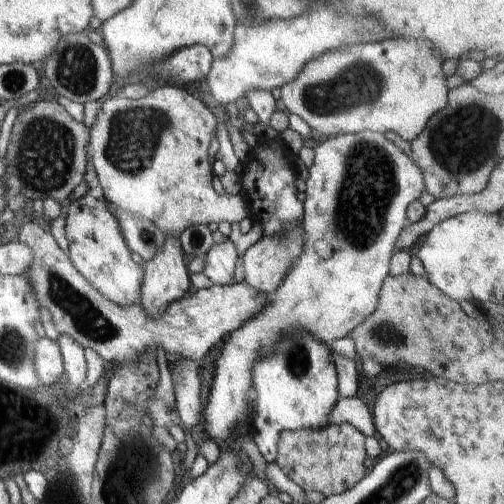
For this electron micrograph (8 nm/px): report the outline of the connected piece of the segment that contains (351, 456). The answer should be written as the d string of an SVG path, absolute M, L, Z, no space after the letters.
M328 423L320 430L300 432L284 430L278 440L278 458L275 463L304 492L319 492L328 498L350 490L366 476L364 439L364 434L350 424L334 426Z

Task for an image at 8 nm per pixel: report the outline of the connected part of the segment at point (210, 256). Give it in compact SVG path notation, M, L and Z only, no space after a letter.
M229 240L213 243L204 257L203 273L210 278L214 285L230 286L234 282L238 250L236 244Z

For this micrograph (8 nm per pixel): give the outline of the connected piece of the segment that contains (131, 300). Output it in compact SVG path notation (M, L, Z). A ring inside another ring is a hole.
M90 162L85 166L84 181L88 186L85 195L72 201L66 214L65 235L69 244L69 257L76 270L84 275L100 294L110 302L124 308L138 304L144 278L143 266L135 261L128 248L117 217L104 200L97 174Z

